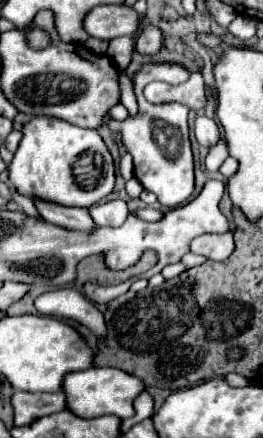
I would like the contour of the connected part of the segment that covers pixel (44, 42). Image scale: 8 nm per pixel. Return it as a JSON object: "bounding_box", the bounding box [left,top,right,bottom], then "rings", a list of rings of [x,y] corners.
{"bounding_box":[27,28,50,49],"rings":[[[35,28],[27,33],[28,45],[34,49],[43,49],[50,43],[50,37],[45,31]]]}

